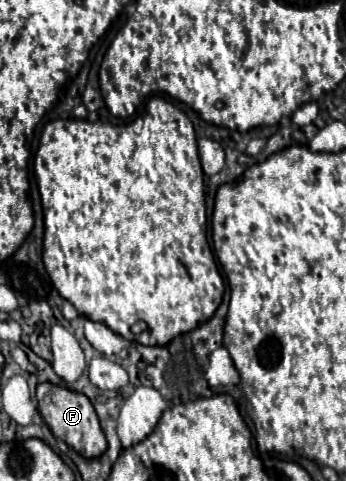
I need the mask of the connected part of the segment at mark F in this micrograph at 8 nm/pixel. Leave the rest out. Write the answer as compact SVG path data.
M44 382L36 388L36 400L38 400L40 416L44 418L46 426L52 430L52 434L58 440L64 440L70 448L74 448L80 456L84 456L88 460L100 458L106 452L106 448L108 448L106 436L100 428L100 422L98 422L98 416L94 412L92 402L84 394L78 394L78 392L68 390L68 388L54 386L50 382Z

